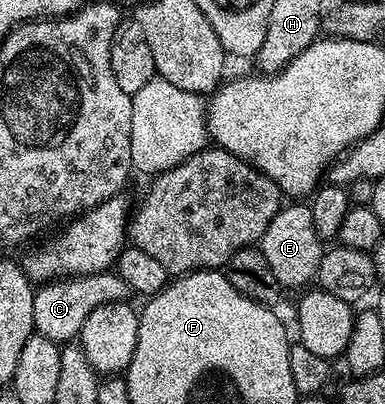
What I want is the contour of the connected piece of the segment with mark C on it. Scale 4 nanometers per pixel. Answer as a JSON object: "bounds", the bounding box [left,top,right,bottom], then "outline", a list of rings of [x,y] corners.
{"bounds":[34,270,133,346],"outline":[[[114,270],[49,280],[40,283],[34,289],[34,293],[34,331],[60,346],[74,341],[78,337],[85,318],[89,318],[89,314],[93,314],[93,310],[97,310],[97,306],[112,304],[113,302],[127,302],[133,296],[131,287]]]}

